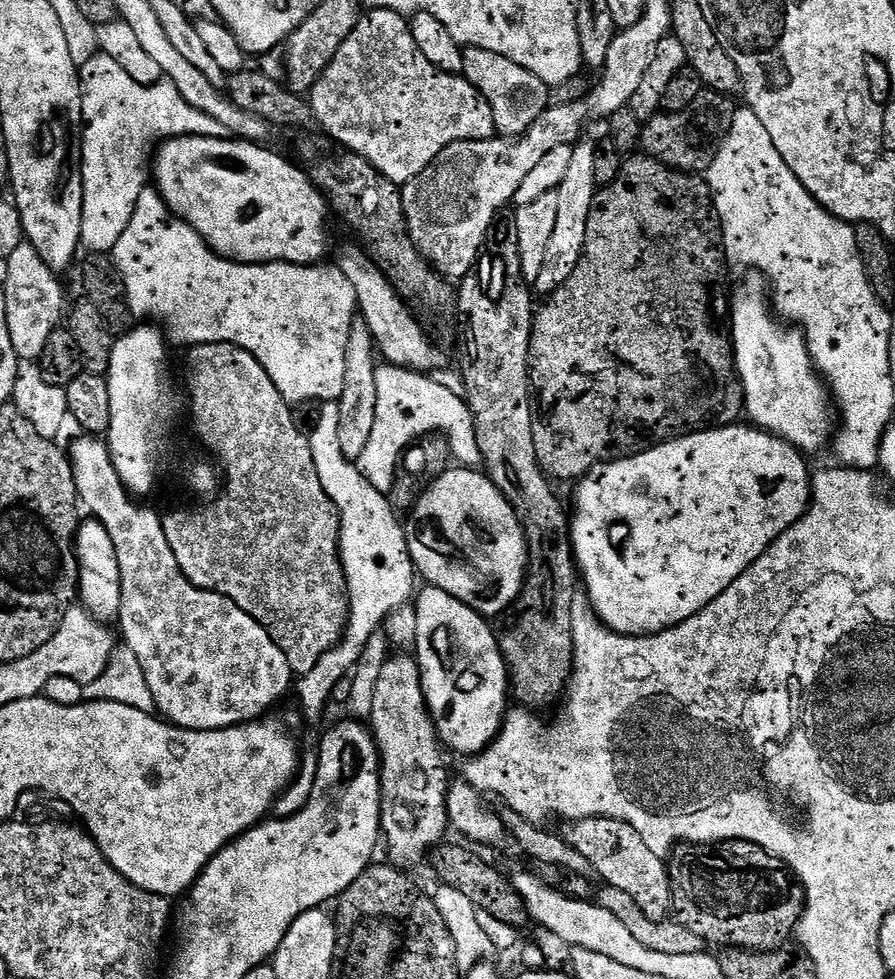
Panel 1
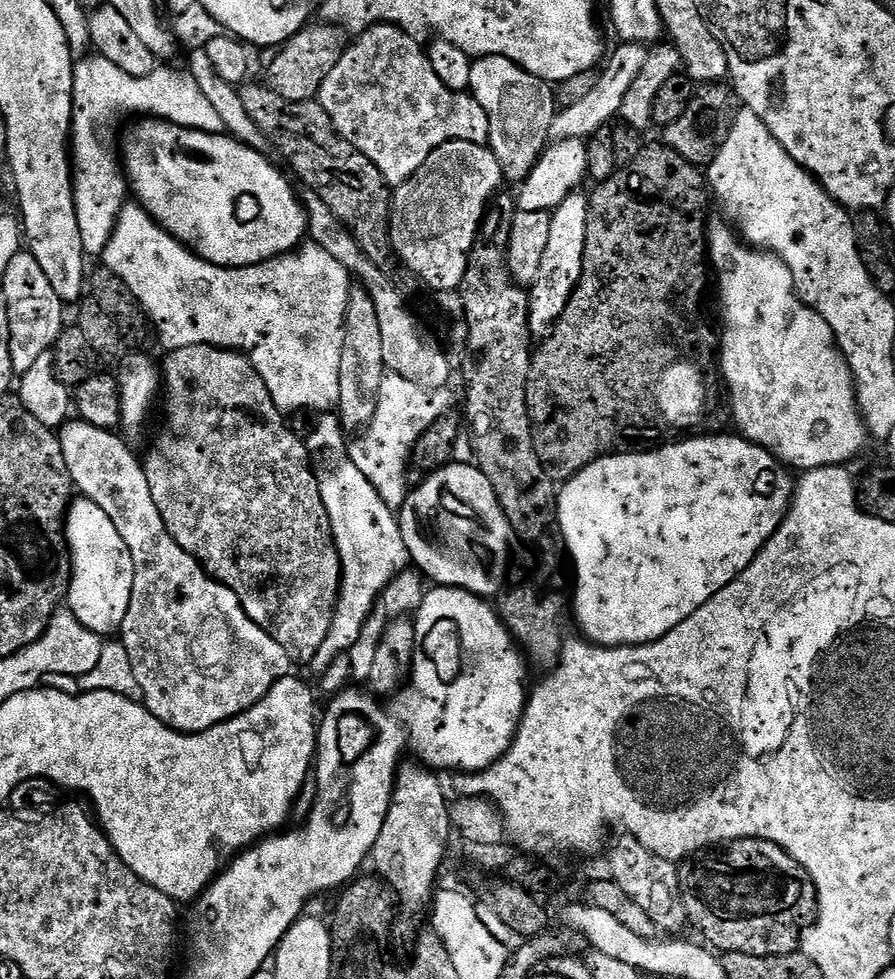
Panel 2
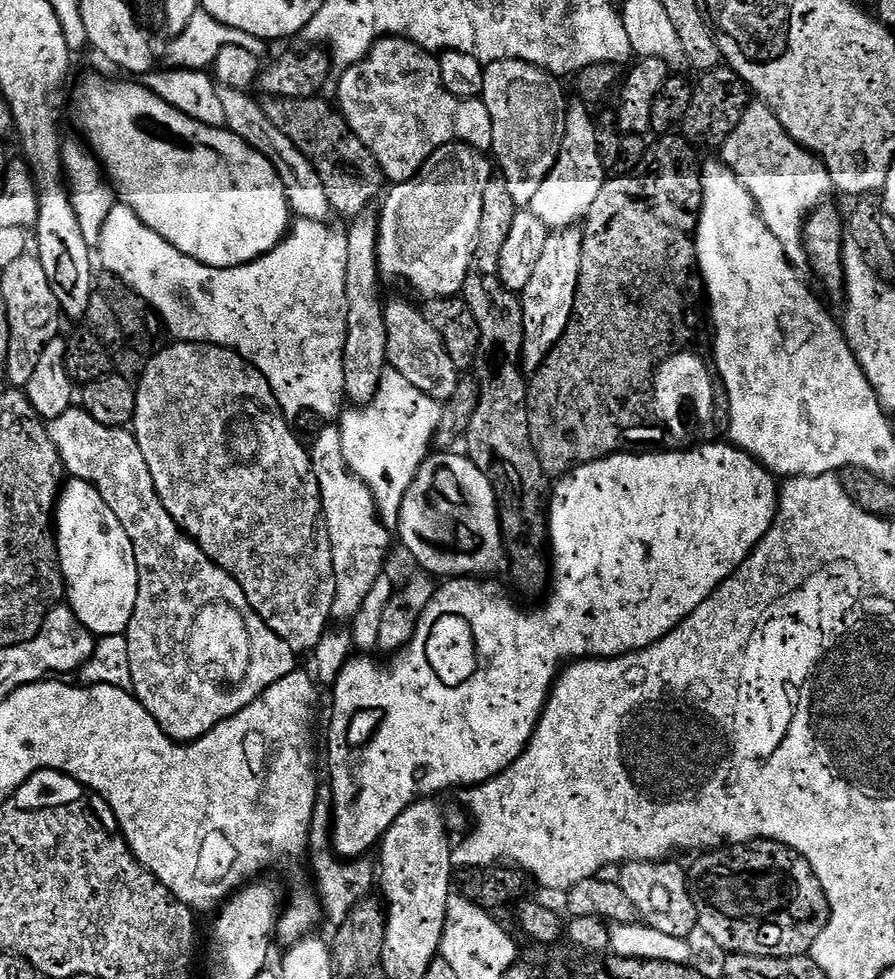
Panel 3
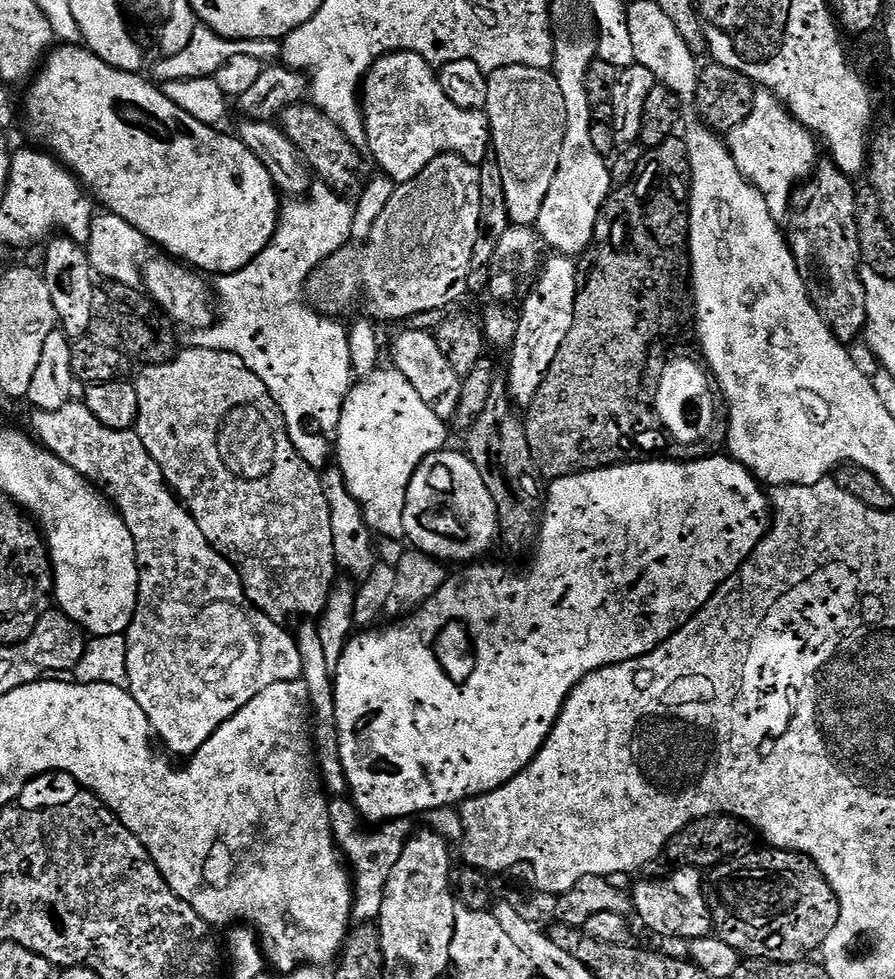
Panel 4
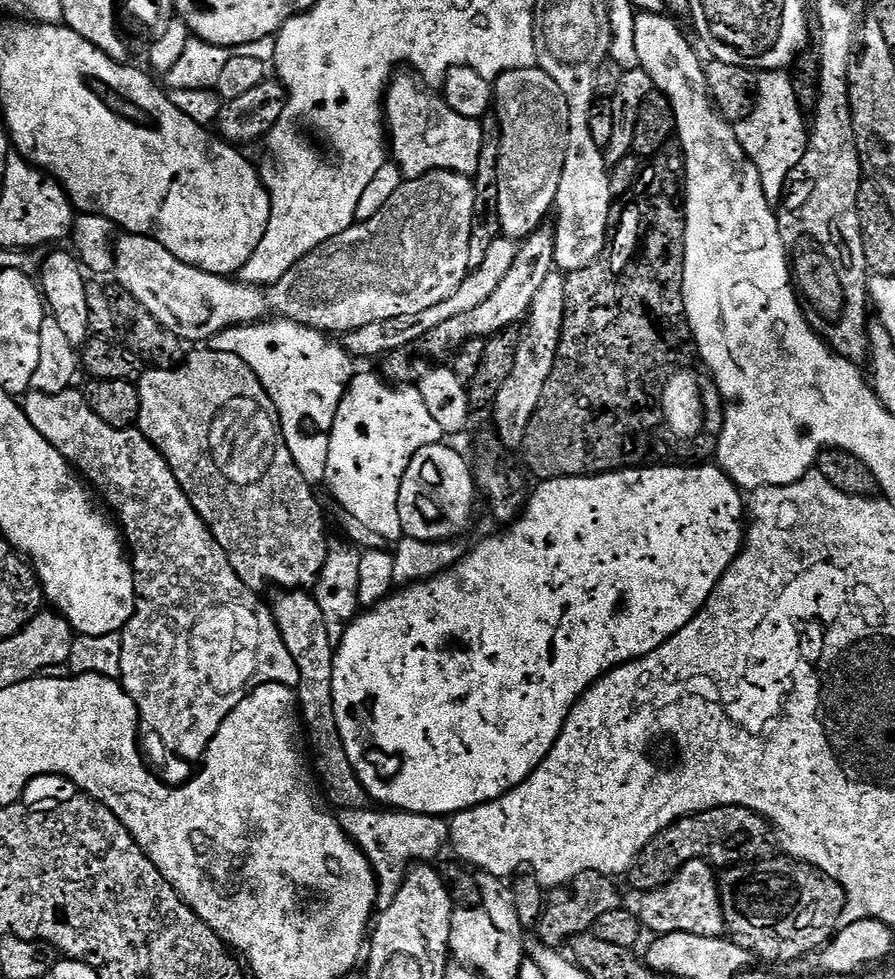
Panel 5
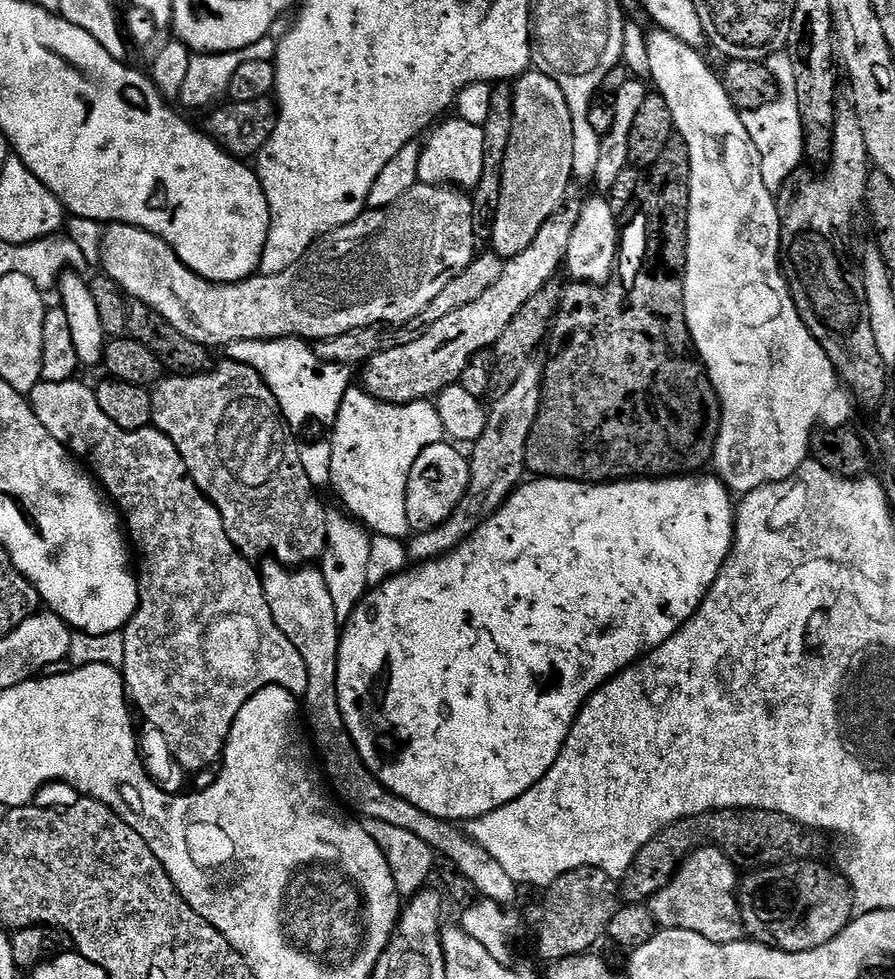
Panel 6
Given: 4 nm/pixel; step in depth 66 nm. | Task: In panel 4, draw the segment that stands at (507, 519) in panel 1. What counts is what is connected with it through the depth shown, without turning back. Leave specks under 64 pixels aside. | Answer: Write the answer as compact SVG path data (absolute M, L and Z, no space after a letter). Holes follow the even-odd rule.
M445 450L443 452L435 452L425 458L418 466L418 470L414 470L414 478L410 478L410 486L406 490L406 510L404 511L404 534L407 543L411 545L417 552L424 552L427 556L432 556L435 560L442 560L452 566L464 566L469 562L479 561L492 548L492 543L497 543L500 523L496 517L496 507L494 506L494 498L490 498L490 490L486 490L486 482L482 482L482 474L474 466L474 462L463 451L451 452Z

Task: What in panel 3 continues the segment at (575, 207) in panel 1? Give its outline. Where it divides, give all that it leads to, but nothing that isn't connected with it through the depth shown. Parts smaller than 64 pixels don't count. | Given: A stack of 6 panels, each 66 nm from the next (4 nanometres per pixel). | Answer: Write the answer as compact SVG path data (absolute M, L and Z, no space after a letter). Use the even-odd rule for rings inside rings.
M573 226L556 230L549 235L546 250L542 250L542 259L530 278L530 286L522 293L524 306L524 355L522 367L525 373L535 374L546 362L554 346L564 337L564 331L574 310L576 291L580 285L582 270L582 246L584 234L579 227Z

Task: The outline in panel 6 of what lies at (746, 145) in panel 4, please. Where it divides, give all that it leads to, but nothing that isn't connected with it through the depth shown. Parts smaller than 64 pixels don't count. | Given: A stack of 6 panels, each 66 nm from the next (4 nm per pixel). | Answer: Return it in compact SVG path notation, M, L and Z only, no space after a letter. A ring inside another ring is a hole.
M787 49L776 51L764 61L769 77L774 81L779 95L769 99L768 103L753 112L743 113L744 125L754 138L754 146L758 146L758 154L762 158L762 178L766 186L775 189L783 184L790 174L801 167L805 159L804 131L802 130L802 118L796 101L796 79L794 78L793 59L790 58Z

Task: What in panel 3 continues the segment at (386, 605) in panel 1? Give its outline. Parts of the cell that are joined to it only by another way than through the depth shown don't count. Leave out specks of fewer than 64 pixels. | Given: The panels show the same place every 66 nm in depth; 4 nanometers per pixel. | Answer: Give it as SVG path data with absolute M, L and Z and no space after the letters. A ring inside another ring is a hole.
M326 424L310 446L312 469L318 478L323 500L324 521L330 534L335 570L335 598L332 617L350 622L360 610L377 578L383 575L384 562L392 546L390 530L381 523L369 488L353 474L342 451L340 429Z

